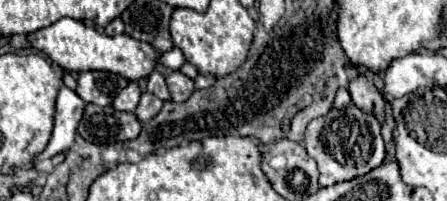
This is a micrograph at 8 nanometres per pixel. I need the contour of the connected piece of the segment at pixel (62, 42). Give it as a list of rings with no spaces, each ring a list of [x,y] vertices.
[[[70,17],[60,19],[54,25],[44,27],[40,31],[30,33],[28,41],[34,49],[44,51],[52,61],[56,61],[66,71],[78,71],[78,73],[80,71],[108,71],[108,73],[122,75],[128,81],[148,79],[154,73],[158,65],[158,57],[160,57],[160,53],[156,53],[156,49],[152,49],[152,45],[148,45],[146,41],[136,41],[128,37],[126,33],[108,37],[84,25],[82,21],[76,21]]]

